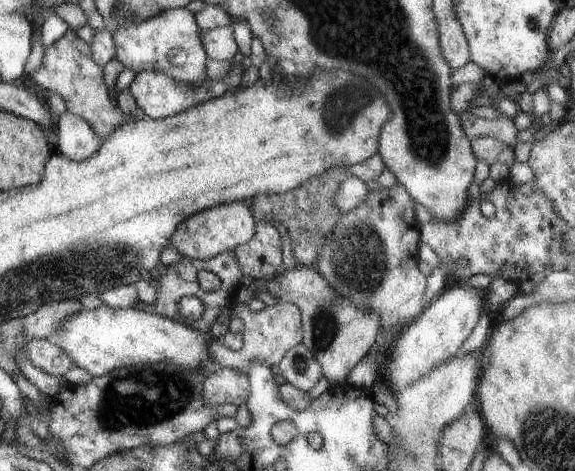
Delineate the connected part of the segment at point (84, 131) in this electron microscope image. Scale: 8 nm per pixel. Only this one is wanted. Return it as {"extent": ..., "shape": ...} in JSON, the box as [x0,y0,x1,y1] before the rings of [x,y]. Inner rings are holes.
{"extent":[57,110,102,161],"shape":[[[66,110],[57,117],[57,152],[66,159],[82,161],[88,159],[102,143],[91,127],[77,115]]]}

